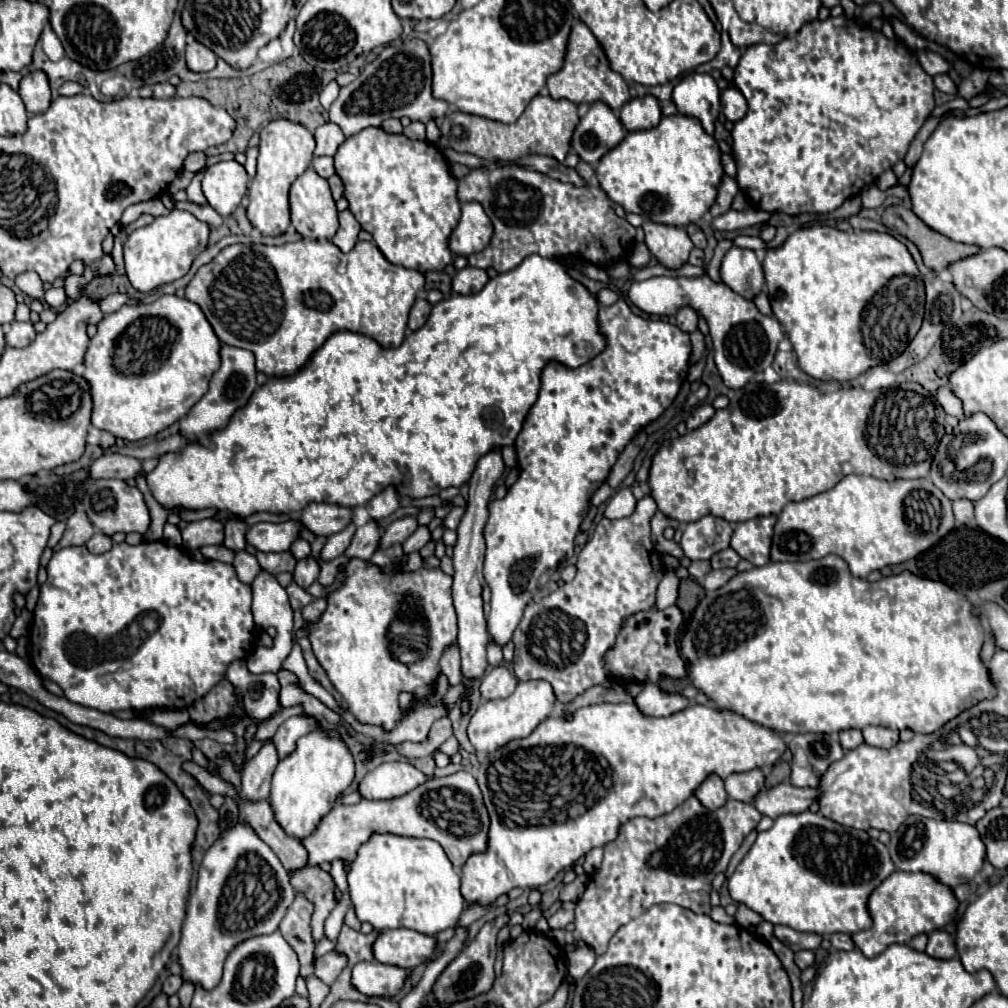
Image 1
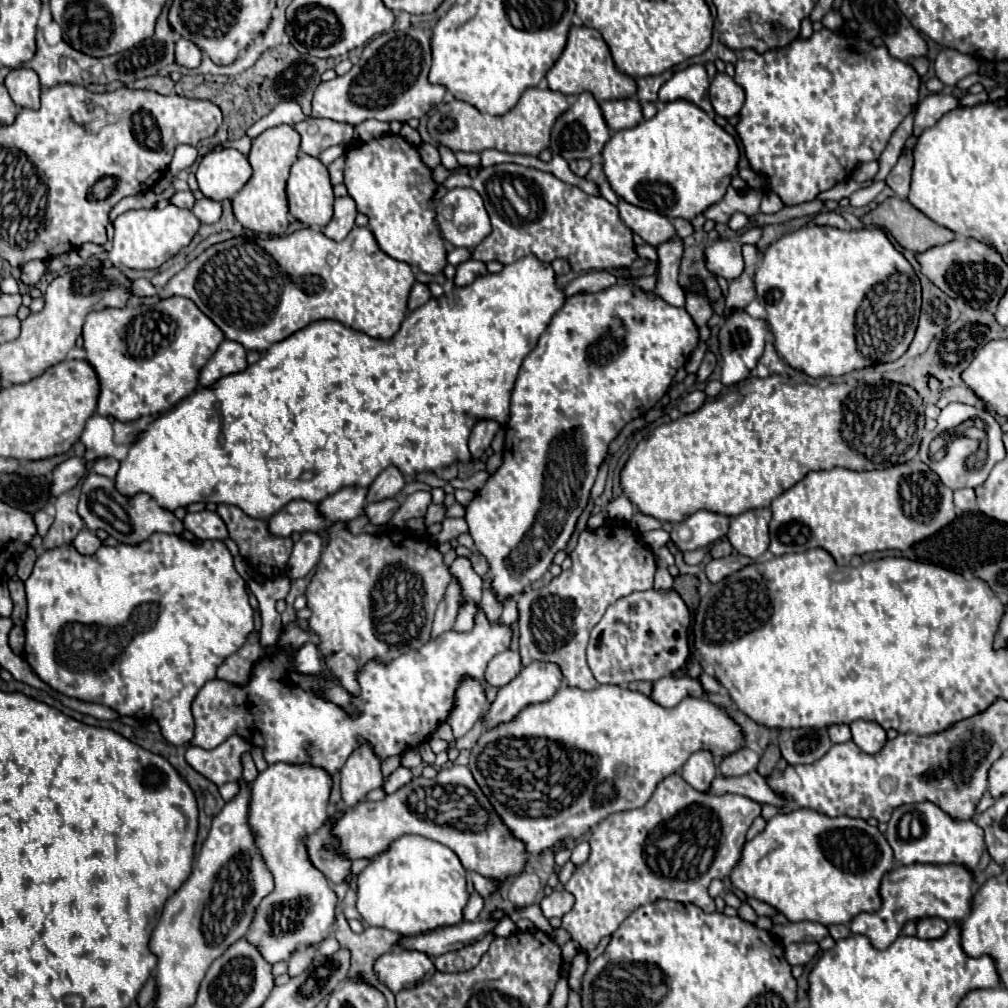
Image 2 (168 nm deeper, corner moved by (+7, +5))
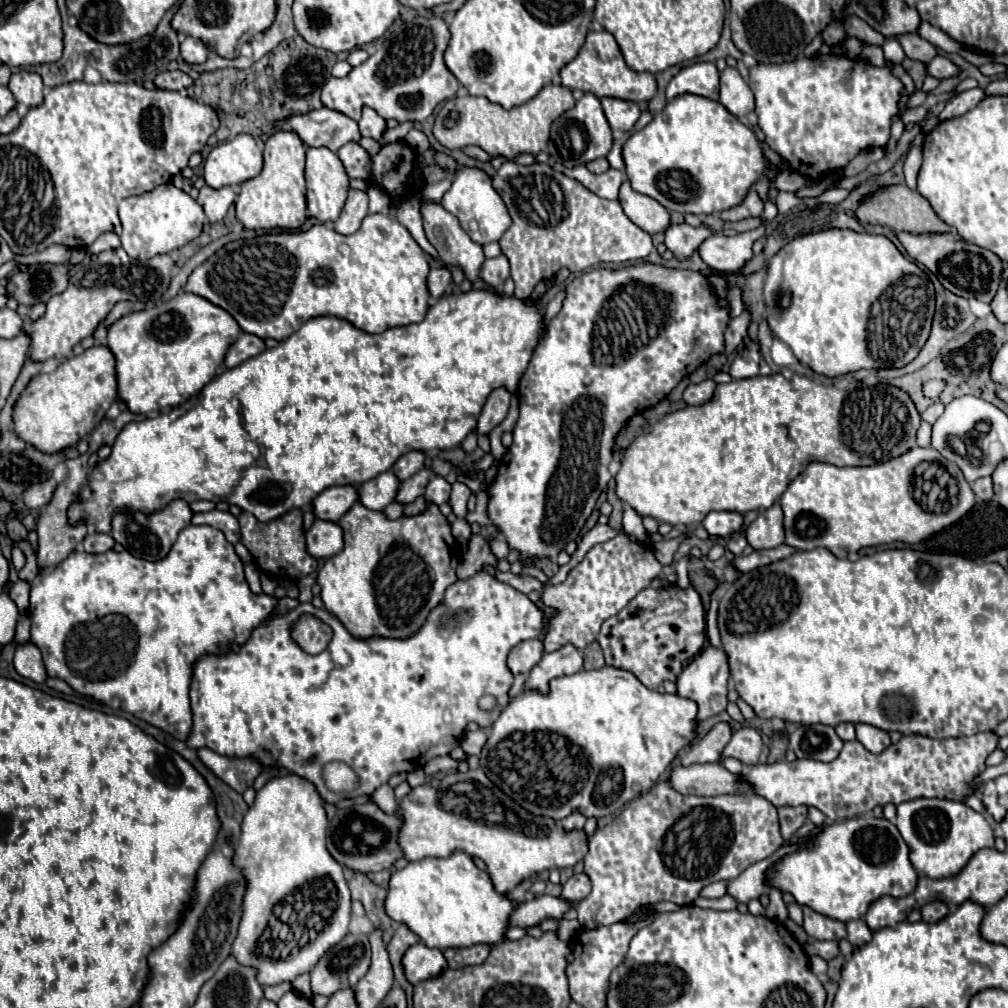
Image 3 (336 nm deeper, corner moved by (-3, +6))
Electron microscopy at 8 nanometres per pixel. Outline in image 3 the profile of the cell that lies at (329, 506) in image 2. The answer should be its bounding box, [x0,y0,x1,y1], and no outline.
[360,470,400,510]

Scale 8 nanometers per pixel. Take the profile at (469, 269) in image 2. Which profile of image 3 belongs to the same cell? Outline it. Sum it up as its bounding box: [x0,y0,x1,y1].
[480,256,510,290]

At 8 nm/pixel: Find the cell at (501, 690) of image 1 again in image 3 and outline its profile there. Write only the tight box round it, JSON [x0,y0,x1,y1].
[508,638,544,674]

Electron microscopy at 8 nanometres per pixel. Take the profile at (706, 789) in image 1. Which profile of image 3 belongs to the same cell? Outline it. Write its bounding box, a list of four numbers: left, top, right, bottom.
[680,722,732,766]

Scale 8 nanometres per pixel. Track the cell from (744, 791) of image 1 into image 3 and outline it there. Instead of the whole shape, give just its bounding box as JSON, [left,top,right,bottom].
[722,728,762,764]

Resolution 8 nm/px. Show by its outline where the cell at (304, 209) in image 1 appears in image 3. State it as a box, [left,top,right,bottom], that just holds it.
[306,148,348,222]

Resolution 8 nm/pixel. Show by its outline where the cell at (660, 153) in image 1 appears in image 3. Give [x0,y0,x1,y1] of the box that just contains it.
[622,94,766,216]

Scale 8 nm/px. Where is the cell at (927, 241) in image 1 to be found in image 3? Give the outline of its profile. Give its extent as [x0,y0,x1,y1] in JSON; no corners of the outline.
[856,184,950,232]

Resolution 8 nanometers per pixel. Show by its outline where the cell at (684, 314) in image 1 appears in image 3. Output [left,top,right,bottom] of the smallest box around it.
[664,224,710,258]

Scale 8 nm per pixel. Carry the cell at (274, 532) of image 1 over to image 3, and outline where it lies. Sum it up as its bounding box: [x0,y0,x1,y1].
[312,484,360,522]

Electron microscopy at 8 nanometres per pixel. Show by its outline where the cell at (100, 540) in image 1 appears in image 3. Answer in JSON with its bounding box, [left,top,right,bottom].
[84,534,114,554]

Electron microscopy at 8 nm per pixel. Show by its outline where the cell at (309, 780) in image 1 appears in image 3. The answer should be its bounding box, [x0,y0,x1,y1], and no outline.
[232,774,350,986]

